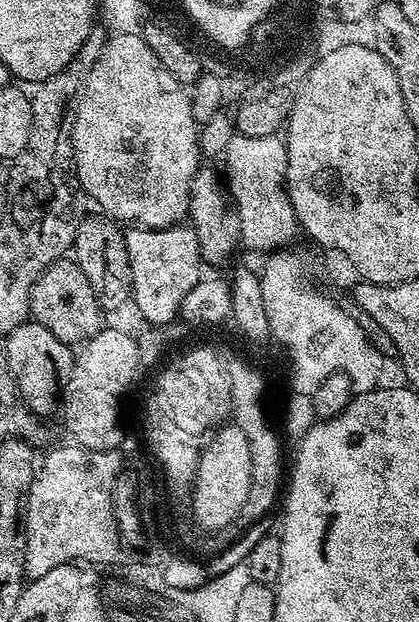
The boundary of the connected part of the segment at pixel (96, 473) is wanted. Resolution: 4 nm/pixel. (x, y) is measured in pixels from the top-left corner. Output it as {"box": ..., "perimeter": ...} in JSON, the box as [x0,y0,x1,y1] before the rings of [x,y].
{"box":[24,442,122,580],"perimeter":[[[67,442],[61,448],[52,448],[41,459],[38,464],[38,471],[32,477],[32,485],[28,491],[28,501],[24,503],[24,529],[26,530],[26,566],[24,567],[28,580],[34,578],[42,578],[42,574],[46,574],[50,570],[54,570],[54,566],[62,566],[69,562],[81,562],[85,560],[88,564],[108,564],[107,566],[115,566],[122,559],[122,539],[119,528],[115,520],[115,507],[112,504],[112,488],[115,486],[115,478],[112,472],[119,475],[121,471],[116,469],[116,456],[105,456],[102,450],[90,450],[82,448],[75,442]]]}

